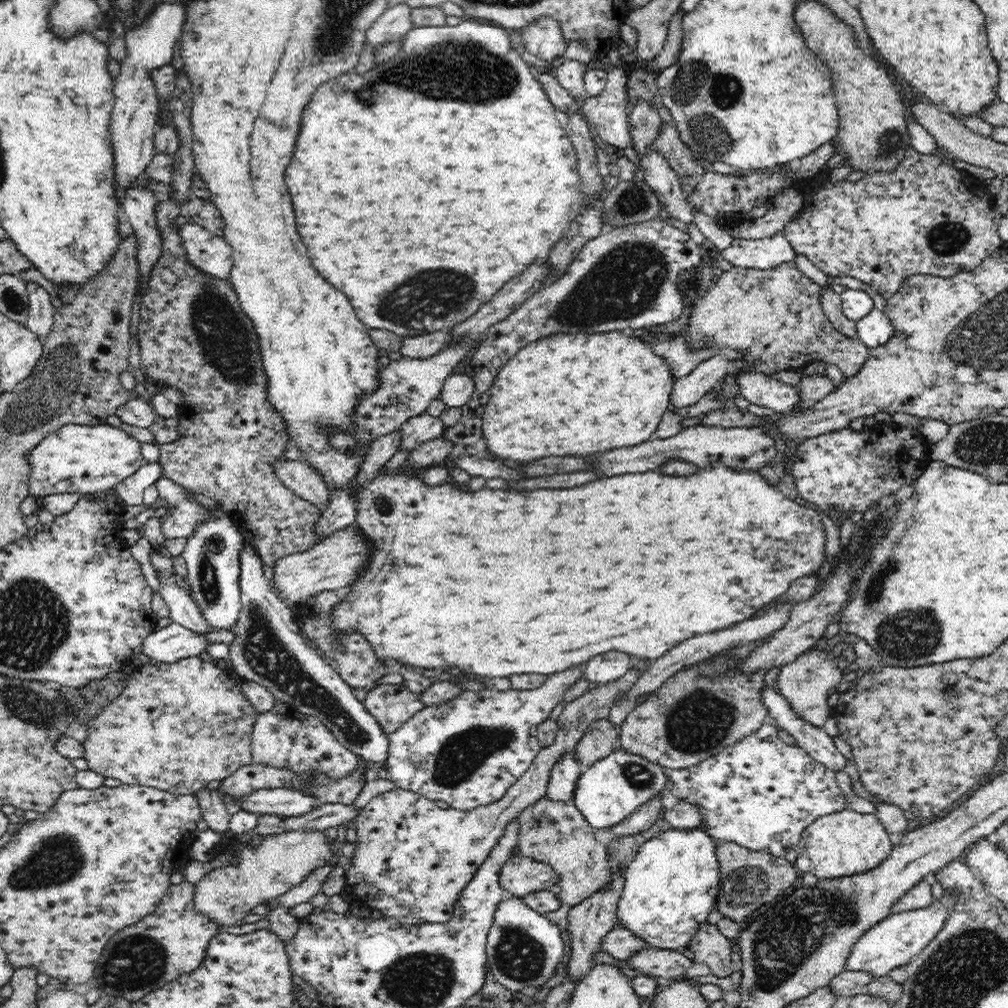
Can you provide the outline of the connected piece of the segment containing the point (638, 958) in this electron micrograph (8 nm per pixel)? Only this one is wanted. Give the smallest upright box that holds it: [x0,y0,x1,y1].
[630,948,694,979]

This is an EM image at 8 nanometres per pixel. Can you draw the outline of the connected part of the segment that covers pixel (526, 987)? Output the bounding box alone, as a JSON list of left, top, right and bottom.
[486,896,564,993]

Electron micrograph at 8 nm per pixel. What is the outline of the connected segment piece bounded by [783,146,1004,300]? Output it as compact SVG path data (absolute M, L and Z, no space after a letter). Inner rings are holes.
M910 146L906 158L894 172L874 172L856 182L831 182L820 174L814 184L816 202L804 202L804 210L783 229L784 236L797 254L807 256L829 278L852 276L873 287L886 300L895 296L902 284L914 275L948 277L976 268L1004 243L998 235L998 216L992 209L995 196L980 188L976 178L968 178L951 168L941 156L922 154ZM974 190L982 190L975 195Z

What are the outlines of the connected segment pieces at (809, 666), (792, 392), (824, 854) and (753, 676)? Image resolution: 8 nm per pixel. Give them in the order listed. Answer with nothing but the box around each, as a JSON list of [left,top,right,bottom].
[[778,650,845,728],[735,371,799,412],[793,808,894,879],[620,651,768,771]]

